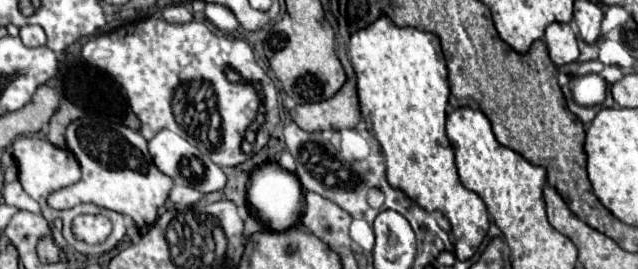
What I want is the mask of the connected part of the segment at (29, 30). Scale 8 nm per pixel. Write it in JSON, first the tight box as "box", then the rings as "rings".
{"box":[21,26,47,46],"rings":[[[23,26],[21,40],[25,46],[43,46],[47,42],[47,36],[45,36],[43,28],[39,28],[39,26]]]}

